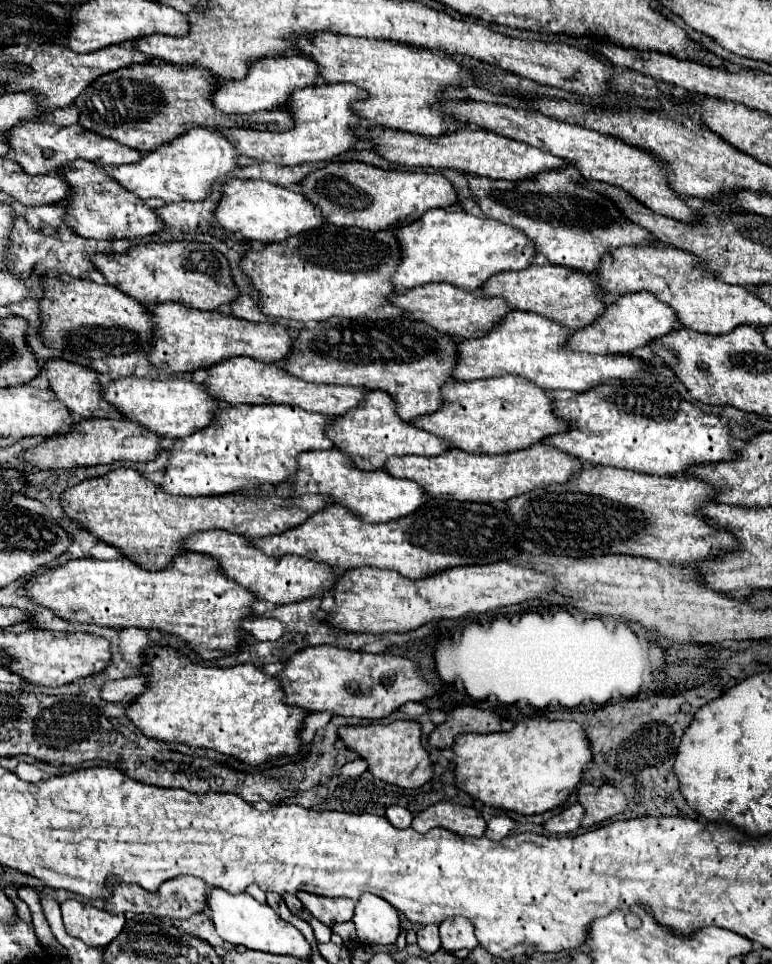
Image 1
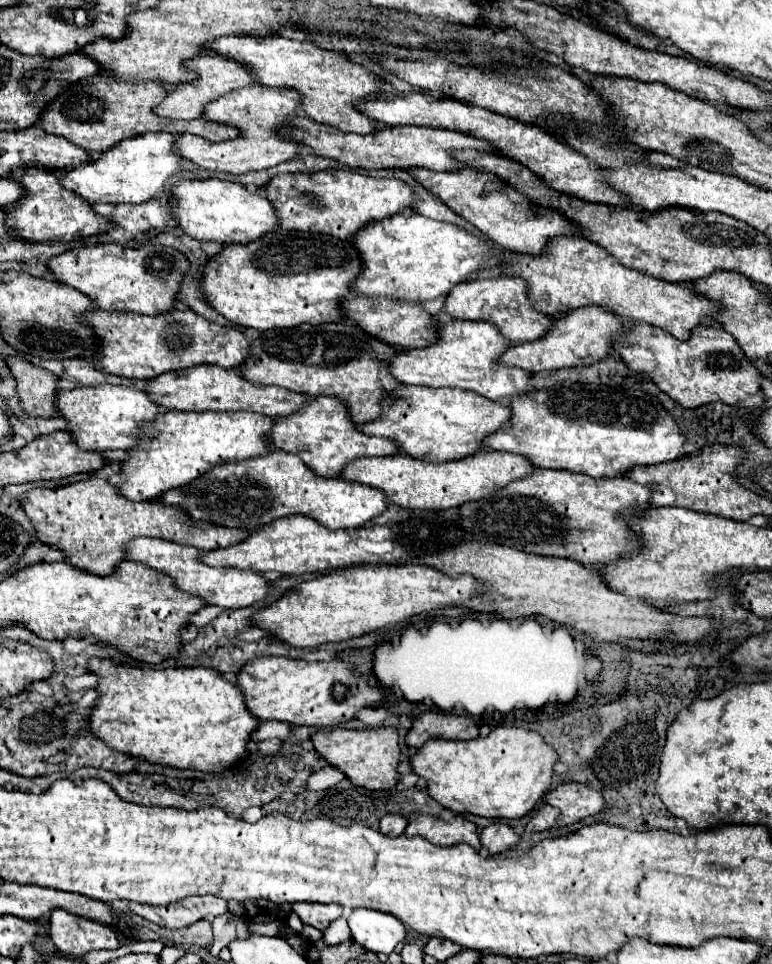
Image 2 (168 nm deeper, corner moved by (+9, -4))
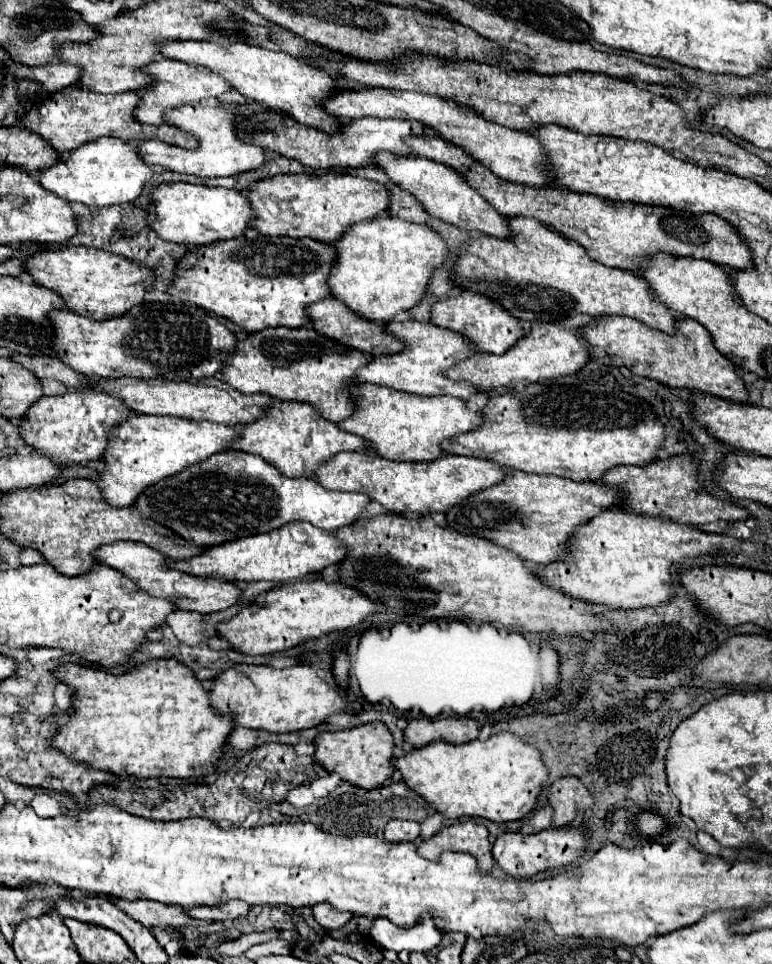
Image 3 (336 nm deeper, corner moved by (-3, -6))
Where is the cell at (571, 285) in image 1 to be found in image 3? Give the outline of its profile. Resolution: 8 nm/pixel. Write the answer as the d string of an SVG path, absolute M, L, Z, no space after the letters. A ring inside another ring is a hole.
M468 290L436 302L432 306L432 324L440 324L442 328L452 328L476 340L476 348L480 348L482 352L494 352L494 354L510 350L512 344L516 344L520 338L526 336L526 332L520 326L520 320L516 320L516 316L512 316L508 310L504 310L496 300L492 300L486 294L468 292Z

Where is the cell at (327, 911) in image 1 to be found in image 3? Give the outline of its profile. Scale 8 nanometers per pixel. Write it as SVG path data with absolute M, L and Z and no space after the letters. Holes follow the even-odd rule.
M316 904L314 908L314 918L316 922L326 928L326 930L338 930L342 928L346 922L352 920L352 912L342 912L342 910L336 910L334 906L330 904Z

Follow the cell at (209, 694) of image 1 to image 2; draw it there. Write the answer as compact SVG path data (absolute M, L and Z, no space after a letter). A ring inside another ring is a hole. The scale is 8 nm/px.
M90 658L88 672L98 676L96 692L100 694L96 706L90 710L90 732L96 734L108 748L120 750L132 758L144 758L150 764L168 766L176 770L202 770L222 772L234 766L248 754L246 744L258 720L248 714L240 688L224 680L216 670L210 668L134 668L120 666L110 660Z

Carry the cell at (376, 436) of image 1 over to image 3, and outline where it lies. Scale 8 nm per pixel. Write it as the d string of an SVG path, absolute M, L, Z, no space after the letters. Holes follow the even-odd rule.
M276 400L276 404L272 404L272 408L264 414L264 418L252 424L244 424L242 428L244 428L244 436L240 436L240 444L236 444L236 450L264 456L264 460L278 466L282 472L286 472L286 476L292 478L300 478L300 476L314 478L316 470L322 464L326 464L332 456L340 452L370 450L372 446L368 444L368 440L338 428L334 422L320 416L316 406L304 402Z

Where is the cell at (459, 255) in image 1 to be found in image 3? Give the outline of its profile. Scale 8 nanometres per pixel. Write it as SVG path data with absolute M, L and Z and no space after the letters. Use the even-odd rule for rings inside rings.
M380 216L364 224L354 224L352 232L342 236L334 246L338 252L330 272L334 296L360 316L376 322L388 322L396 312L420 304L434 272L450 258L448 244L440 232L426 224L414 224L394 216Z

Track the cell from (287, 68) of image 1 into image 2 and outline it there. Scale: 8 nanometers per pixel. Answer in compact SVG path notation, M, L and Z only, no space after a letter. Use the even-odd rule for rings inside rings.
M200 56L200 58L192 58L192 62L188 62L188 70L196 72L196 78L192 82L182 82L178 84L172 92L168 92L168 96L160 102L160 106L156 106L154 114L162 116L162 118L172 118L172 120L194 120L202 116L202 110L208 102L236 90L242 86L250 86L252 82L252 74L242 68L240 64L220 58L220 56Z

